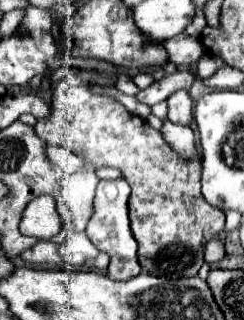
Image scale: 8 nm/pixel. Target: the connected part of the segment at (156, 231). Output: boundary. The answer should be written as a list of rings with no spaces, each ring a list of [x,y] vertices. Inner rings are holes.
[[[85,73],[79,75],[67,75],[53,93],[53,113],[45,121],[37,121],[35,133],[49,145],[61,145],[67,151],[83,151],[93,159],[93,163],[99,167],[109,165],[121,169],[123,177],[131,185],[131,194],[128,201],[129,218],[133,237],[139,245],[139,263],[145,273],[159,275],[159,277],[195,277],[197,271],[203,265],[203,251],[205,243],[213,239],[215,233],[223,231],[225,225],[225,213],[205,201],[201,195],[201,157],[195,155],[187,161],[183,161],[161,137],[157,129],[153,129],[145,119],[139,115],[129,113],[123,105],[119,105],[113,99],[97,97],[85,89],[85,81],[97,81],[97,83],[111,83],[103,75],[97,73]]]

